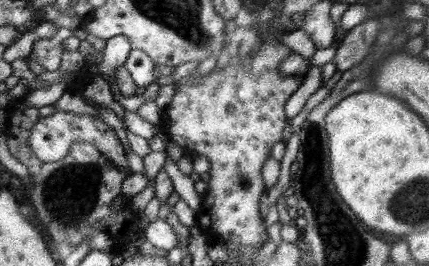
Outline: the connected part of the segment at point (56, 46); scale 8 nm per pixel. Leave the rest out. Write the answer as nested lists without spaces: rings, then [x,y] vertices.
[[[71,24],[61,27],[54,38],[47,40],[39,39],[34,42],[31,47],[31,53],[35,56],[38,64],[46,71],[57,71],[60,67],[61,57],[63,53],[63,42],[69,37],[81,35],[82,29],[76,30]]]

